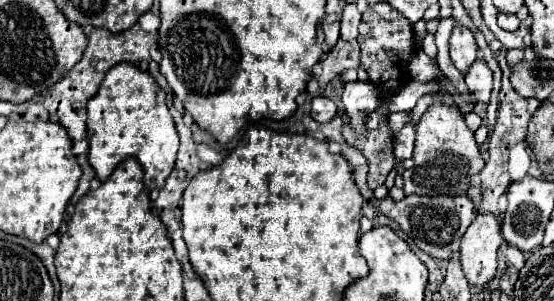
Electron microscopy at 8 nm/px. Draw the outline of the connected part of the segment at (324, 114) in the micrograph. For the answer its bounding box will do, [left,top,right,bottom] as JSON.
[312,97,338,123]

